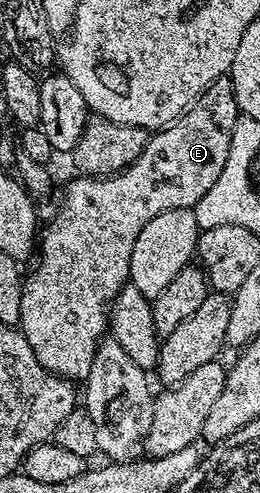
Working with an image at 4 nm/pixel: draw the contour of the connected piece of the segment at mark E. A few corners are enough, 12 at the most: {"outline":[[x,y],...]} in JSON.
{"outline":[[230,76],[110,177],[75,175],[42,226],[17,324],[86,381],[161,211],[217,183]]}

